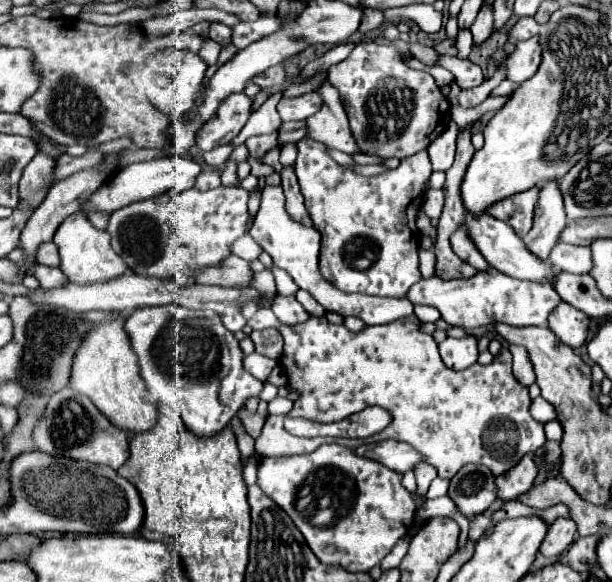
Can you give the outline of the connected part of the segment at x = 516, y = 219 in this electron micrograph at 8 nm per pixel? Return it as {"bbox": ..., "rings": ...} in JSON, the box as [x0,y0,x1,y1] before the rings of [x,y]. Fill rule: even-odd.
{"bbox":[488,186,540,238],"rings":[[[534,186],[530,190],[508,196],[500,202],[494,202],[488,208],[488,212],[494,218],[510,224],[514,228],[516,236],[524,238],[530,232],[530,222],[534,218],[534,208],[538,204],[538,196],[540,196],[540,186]]]}

